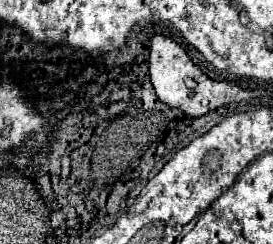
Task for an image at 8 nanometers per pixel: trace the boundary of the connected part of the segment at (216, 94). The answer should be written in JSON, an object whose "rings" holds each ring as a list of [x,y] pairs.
{"rings":[[[154,34],[150,38],[150,58],[148,58],[148,66],[150,66],[150,82],[158,94],[158,98],[162,102],[166,102],[168,106],[176,106],[180,110],[184,110],[188,116],[198,118],[204,116],[208,110],[214,110],[218,106],[226,106],[230,102],[240,102],[240,100],[248,100],[250,92],[242,90],[238,84],[234,82],[216,82],[210,80],[184,52],[182,46],[178,46],[174,40],[162,36],[162,34]]]}

